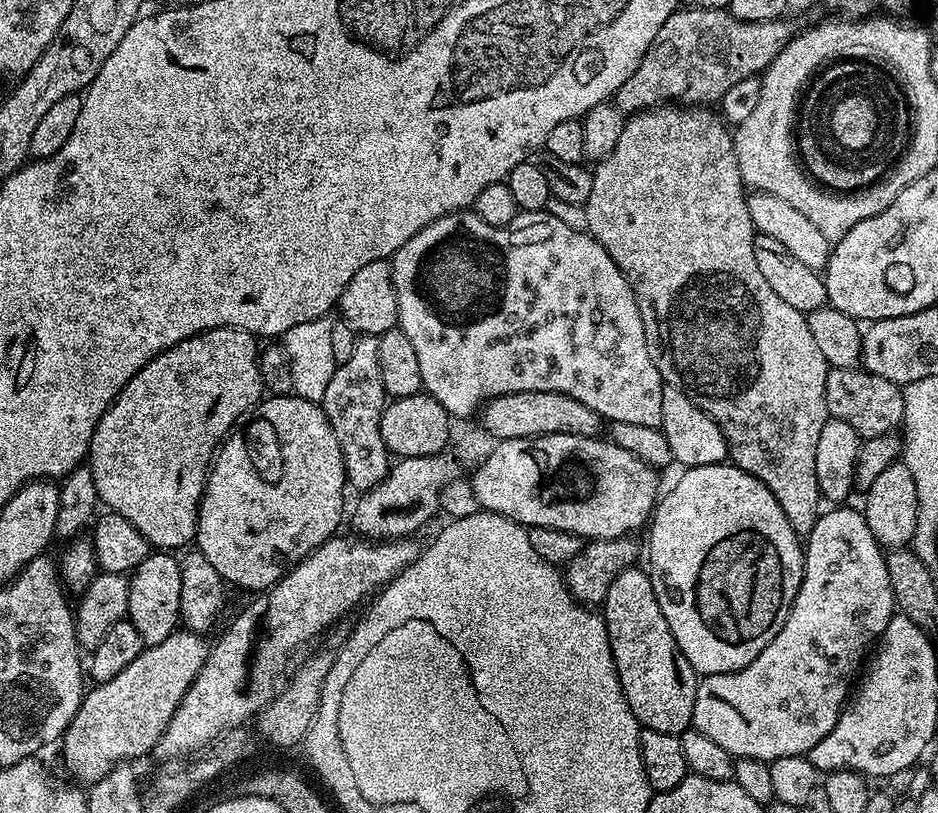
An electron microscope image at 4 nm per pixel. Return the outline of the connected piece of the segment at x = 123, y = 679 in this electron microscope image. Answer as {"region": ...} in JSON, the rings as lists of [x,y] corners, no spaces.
{"region":[[[177,630],[170,638],[166,638],[166,642],[145,647],[136,655],[134,662],[130,662],[130,666],[122,670],[122,674],[118,674],[105,684],[96,684],[93,692],[91,689],[85,695],[80,702],[80,709],[68,723],[62,737],[64,768],[74,779],[81,780],[76,782],[85,784],[84,786],[94,785],[116,764],[136,762],[139,756],[151,753],[155,749],[168,723],[174,718],[186,690],[190,690],[206,662],[210,644],[204,640],[207,639],[203,635]]]}

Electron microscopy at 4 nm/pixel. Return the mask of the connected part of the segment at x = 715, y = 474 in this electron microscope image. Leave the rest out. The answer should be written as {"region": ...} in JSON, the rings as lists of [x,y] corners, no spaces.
{"region":[[[725,462],[710,466],[698,466],[697,468],[684,468],[681,473],[681,476],[676,480],[676,485],[657,499],[650,523],[646,528],[646,533],[648,532],[646,556],[648,552],[649,564],[647,567],[650,569],[654,594],[658,598],[658,606],[662,606],[662,614],[670,626],[670,634],[674,634],[674,642],[678,642],[682,654],[686,654],[690,666],[697,674],[705,677],[723,672],[738,672],[750,662],[754,662],[754,658],[758,658],[758,654],[766,646],[770,646],[770,642],[778,634],[778,630],[782,630],[793,604],[796,603],[796,595],[804,577],[802,540],[797,536],[794,526],[790,526],[790,522],[786,518],[782,506],[778,506],[774,494],[770,494],[767,486],[758,478],[746,474],[746,470],[736,467],[731,462]]]}

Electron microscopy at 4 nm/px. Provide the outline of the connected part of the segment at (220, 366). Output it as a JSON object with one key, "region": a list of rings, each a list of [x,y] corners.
{"region":[[[215,328],[209,332],[201,332],[198,336],[191,336],[182,342],[178,342],[172,348],[166,349],[161,356],[156,356],[149,364],[142,366],[130,382],[116,395],[115,402],[102,414],[98,426],[92,435],[92,441],[88,447],[86,457],[87,467],[92,469],[94,474],[94,486],[100,495],[100,504],[107,511],[116,512],[130,526],[138,530],[147,538],[149,545],[156,550],[176,550],[183,544],[191,545],[196,538],[196,519],[200,513],[200,499],[204,497],[204,485],[208,483],[210,465],[226,437],[237,427],[236,419],[245,412],[251,413],[262,399],[262,381],[260,378],[260,362],[258,359],[257,337],[243,332],[241,328]]]}

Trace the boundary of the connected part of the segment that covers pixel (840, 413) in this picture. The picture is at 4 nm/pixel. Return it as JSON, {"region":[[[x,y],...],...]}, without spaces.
{"region":[[[829,367],[826,374],[826,410],[831,419],[854,426],[860,437],[869,440],[895,433],[903,425],[904,393],[901,385],[878,378],[878,374],[865,372],[863,367]]]}

